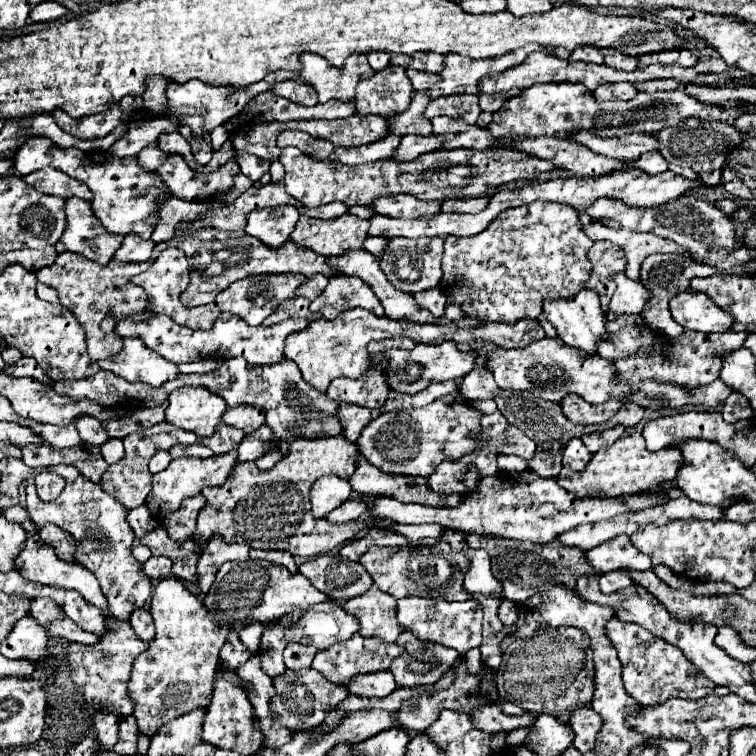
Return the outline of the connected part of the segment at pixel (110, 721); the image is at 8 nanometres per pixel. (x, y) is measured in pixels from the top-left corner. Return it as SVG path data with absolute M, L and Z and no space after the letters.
M96 713L94 729L96 729L96 745L102 749L112 749L118 741L118 717L112 713Z

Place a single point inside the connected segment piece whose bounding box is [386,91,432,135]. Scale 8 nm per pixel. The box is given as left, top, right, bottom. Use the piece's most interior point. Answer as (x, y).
(412, 121)

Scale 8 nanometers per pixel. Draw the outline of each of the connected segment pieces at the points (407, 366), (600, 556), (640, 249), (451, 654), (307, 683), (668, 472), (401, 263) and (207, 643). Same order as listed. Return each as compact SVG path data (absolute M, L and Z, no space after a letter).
M444 341L436 345L426 345L426 343L416 343L414 349L392 349L386 351L386 355L376 355L370 357L372 365L380 363L382 359L388 359L388 385L394 391L400 393L418 393L426 389L430 383L438 381L454 381L464 375L468 375L476 367L476 351L460 351L454 341Z
M618 535L608 543L588 549L584 551L584 557L590 563L590 567L596 571L596 575L604 575L620 567L628 567L634 571L646 571L652 567L650 559L646 555L640 555L640 551L632 547L628 535Z
M584 225L584 229L588 229L588 235L594 235L594 239L610 239L625 253L627 266L625 273L631 279L640 281L640 265L642 261L652 255L652 253L684 253L684 249L680 245L676 245L674 241L662 239L658 235L652 233L634 233L630 229L610 229L604 225Z
M404 631L396 643L404 647L404 653L390 665L390 673L398 687L432 685L456 663L458 657L454 649L438 643L424 643L410 631Z
M286 669L282 675L274 677L274 687L276 695L270 701L270 711L286 729L298 729L298 731L318 727L320 723L324 723L328 713L332 713L348 697L346 687L328 683L328 679L324 679L314 669L300 669L300 671Z
M632 433L628 437L620 437L614 445L602 447L596 451L590 459L590 465L584 471L568 471L562 469L558 475L560 487L566 491L574 493L576 497L620 497L620 495L630 495L630 493L640 493L648 489L656 489L658 485L666 481L674 481L680 467L684 465L684 457L676 447L660 449L650 453L644 445L642 433Z
M394 237L394 239L386 239L386 241L388 241L388 247L380 255L380 267L386 275L386 279L396 289L406 291L406 293L416 293L416 291L432 289L440 283L442 255L444 255L444 239L442 237L418 237L418 239Z
M174 577L162 579L156 585L150 613L154 617L156 637L134 661L128 681L128 695L134 701L138 729L148 737L168 721L196 707L208 707L214 691L214 673L218 669L218 651L228 637L228 629L216 625L208 617L202 601Z

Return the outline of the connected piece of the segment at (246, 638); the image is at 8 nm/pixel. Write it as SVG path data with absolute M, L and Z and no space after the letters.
M252 625L252 627L244 627L244 631L240 631L240 641L246 645L246 649L250 653L256 653L258 651L258 645L260 645L260 635L264 631L264 625Z

